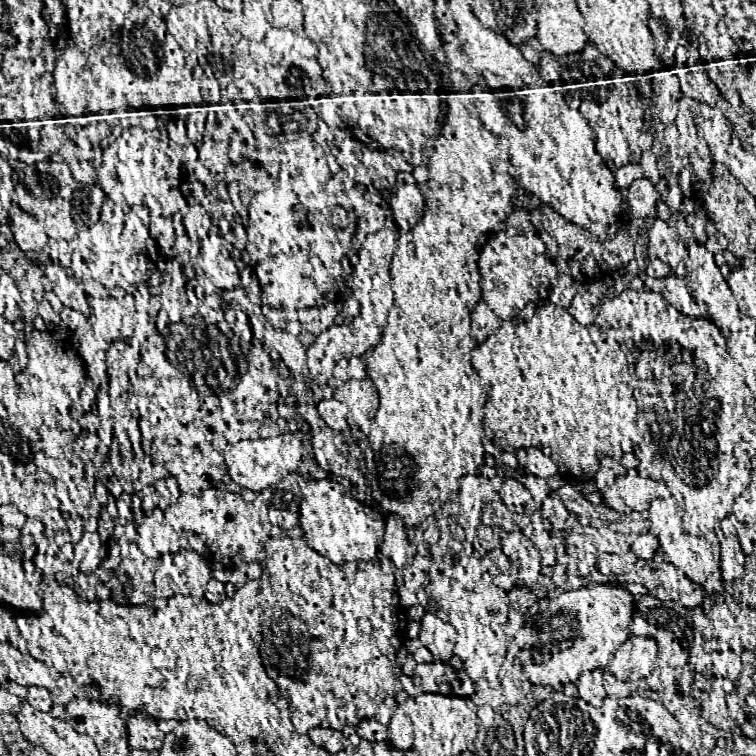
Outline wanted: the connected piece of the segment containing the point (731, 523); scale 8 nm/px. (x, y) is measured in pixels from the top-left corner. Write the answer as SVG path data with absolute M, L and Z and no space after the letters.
M734 516L724 518L722 522L718 522L718 528L722 530L724 538L736 538L736 520L734 520Z

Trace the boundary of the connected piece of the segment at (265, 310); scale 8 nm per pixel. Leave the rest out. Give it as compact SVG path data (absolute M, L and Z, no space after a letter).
M262 306L262 314L266 316L266 320L268 320L274 328L286 328L286 318L284 318L284 314L286 314L286 312L284 312L284 310L270 308L270 306Z

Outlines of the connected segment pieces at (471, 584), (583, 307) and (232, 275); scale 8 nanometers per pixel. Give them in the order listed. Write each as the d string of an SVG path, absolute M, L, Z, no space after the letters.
M470 556L446 568L430 582L430 598L434 600L436 616L452 624L458 632L454 654L462 660L470 680L474 682L478 682L480 678L488 682L496 680L506 654L504 644L504 626L508 622L506 592L496 588L490 582L490 576L482 570L480 560L476 556Z
M576 292L574 300L566 306L568 312L574 316L574 320L578 320L580 324L592 324L594 322L594 308L592 304L582 296L582 292Z
M212 230L208 238L200 244L202 246L202 260L200 268L202 272L220 288L220 290L232 290L240 284L238 268L230 256L228 240Z

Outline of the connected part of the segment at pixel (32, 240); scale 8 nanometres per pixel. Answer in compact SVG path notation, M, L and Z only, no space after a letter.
M12 206L10 210L10 228L14 234L14 242L26 254L40 250L48 240L44 224L40 220L34 220L34 216L22 212L18 206Z

